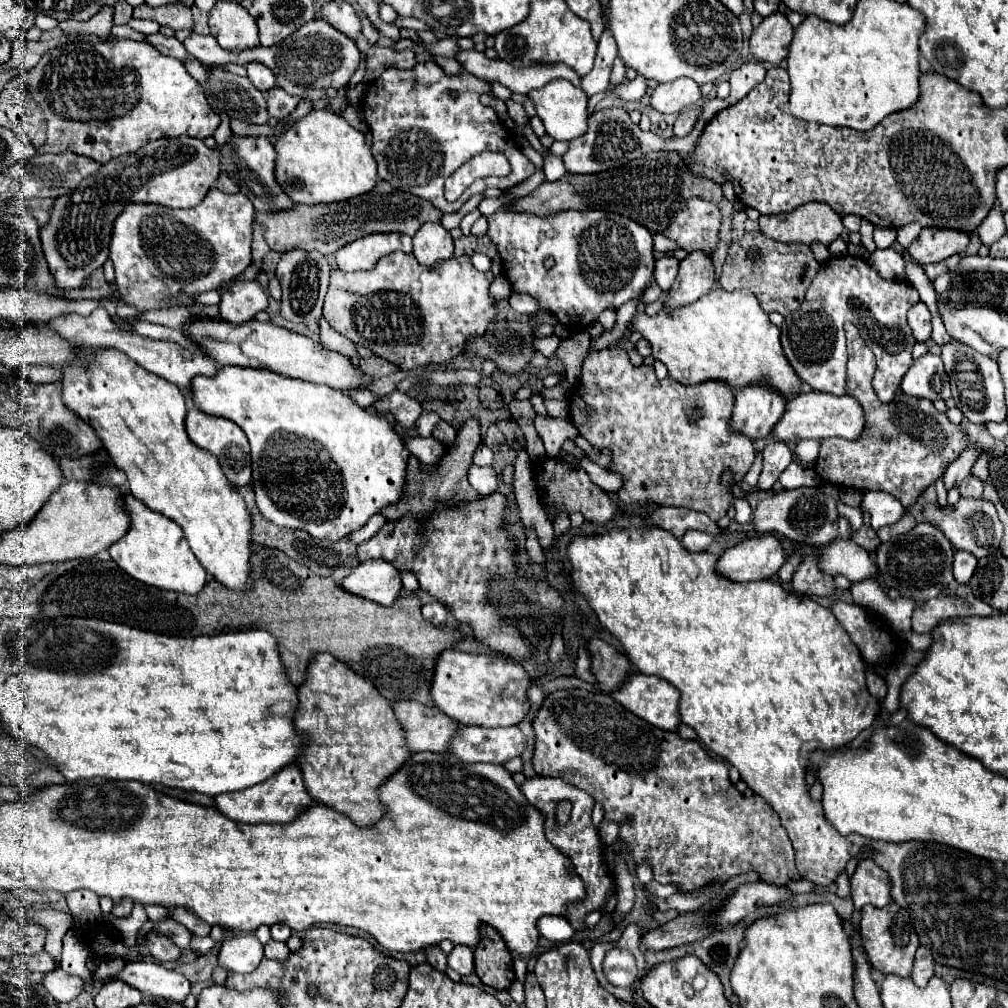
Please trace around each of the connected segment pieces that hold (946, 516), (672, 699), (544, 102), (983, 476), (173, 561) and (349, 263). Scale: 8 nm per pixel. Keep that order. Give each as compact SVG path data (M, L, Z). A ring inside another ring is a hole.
M962 499L954 507L946 507L946 509L942 509L938 505L926 505L924 515L926 515L926 519L930 519L932 525L942 529L942 533L950 539L950 543L956 549L968 551L976 559L982 559L982 557L994 553L1000 547L1004 527L1002 527L1002 523L998 519L996 507L986 499Z
M634 673L612 697L658 729L678 731L682 723L678 689L660 677Z
M550 81L542 89L534 89L528 93L528 97L534 101L538 117L542 119L546 133L552 135L558 141L572 141L574 137L580 137L588 129L588 95L582 91L582 87L570 85L570 81Z
M984 449L983 453L979 457L978 461L976 461L976 465L972 467L972 471L970 471L970 475L974 475L974 477L978 477L980 481L986 481L988 479L989 473L989 460L991 460L992 456L988 449Z
M126 495L126 509L130 513L130 531L126 533L126 537L116 541L108 549L112 561L140 583L146 583L164 591L198 595L206 585L206 569L200 565L200 561L192 553L182 527L170 521L168 517L148 509L132 495Z
M372 233L370 237L360 237L338 249L338 253L334 253L334 263L342 271L374 269L376 261L394 251L412 253L412 237L402 233Z

